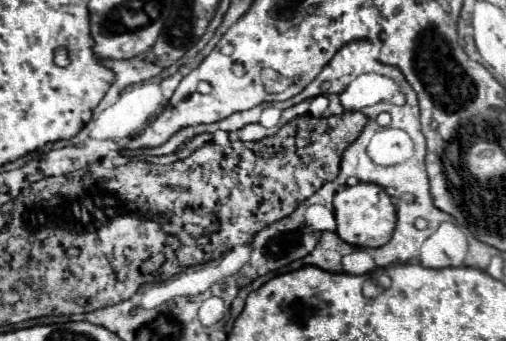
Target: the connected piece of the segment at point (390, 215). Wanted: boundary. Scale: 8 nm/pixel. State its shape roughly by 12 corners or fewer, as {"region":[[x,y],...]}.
{"region":[[376,183],[334,197],[342,241],[378,247],[390,241],[396,209]]}

